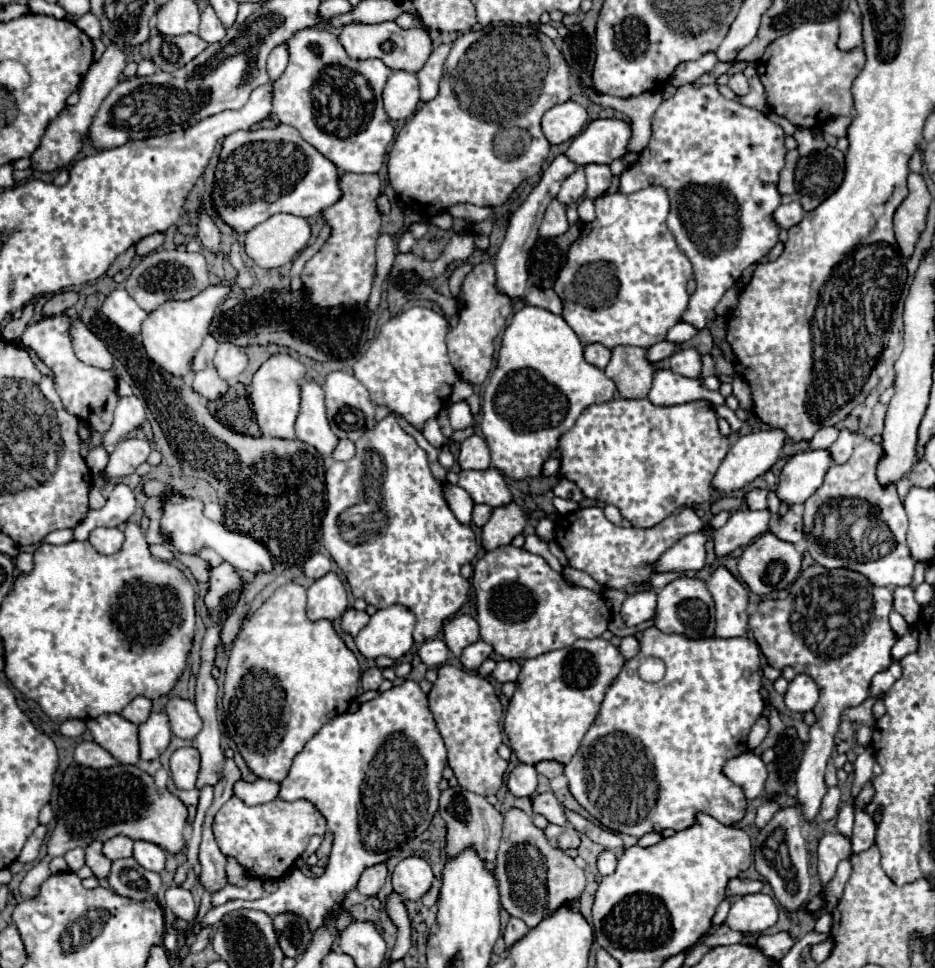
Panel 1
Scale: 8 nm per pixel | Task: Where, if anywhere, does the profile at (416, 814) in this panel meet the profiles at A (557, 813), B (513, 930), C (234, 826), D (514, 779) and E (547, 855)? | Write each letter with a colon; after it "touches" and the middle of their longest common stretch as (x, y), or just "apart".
A: apart
B: apart
C: touches (311, 805)
D: apart
E: apart

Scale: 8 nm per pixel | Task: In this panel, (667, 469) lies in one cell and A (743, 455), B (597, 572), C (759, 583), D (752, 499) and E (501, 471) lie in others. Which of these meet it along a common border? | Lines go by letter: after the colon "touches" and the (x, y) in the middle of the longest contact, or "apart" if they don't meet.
A: touches (720, 463)
B: touches (656, 523)
C: apart
D: apart
E: touches (580, 415)

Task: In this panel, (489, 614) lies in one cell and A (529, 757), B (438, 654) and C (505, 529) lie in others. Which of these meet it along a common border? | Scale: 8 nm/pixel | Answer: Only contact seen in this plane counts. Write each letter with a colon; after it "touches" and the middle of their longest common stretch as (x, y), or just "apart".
A: touches (561, 648)
B: apart
C: touches (498, 547)

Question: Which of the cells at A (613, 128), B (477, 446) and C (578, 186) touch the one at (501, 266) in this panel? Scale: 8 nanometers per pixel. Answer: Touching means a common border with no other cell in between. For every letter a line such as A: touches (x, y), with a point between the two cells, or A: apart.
A: touches (570, 160)
B: apart
C: touches (565, 179)

